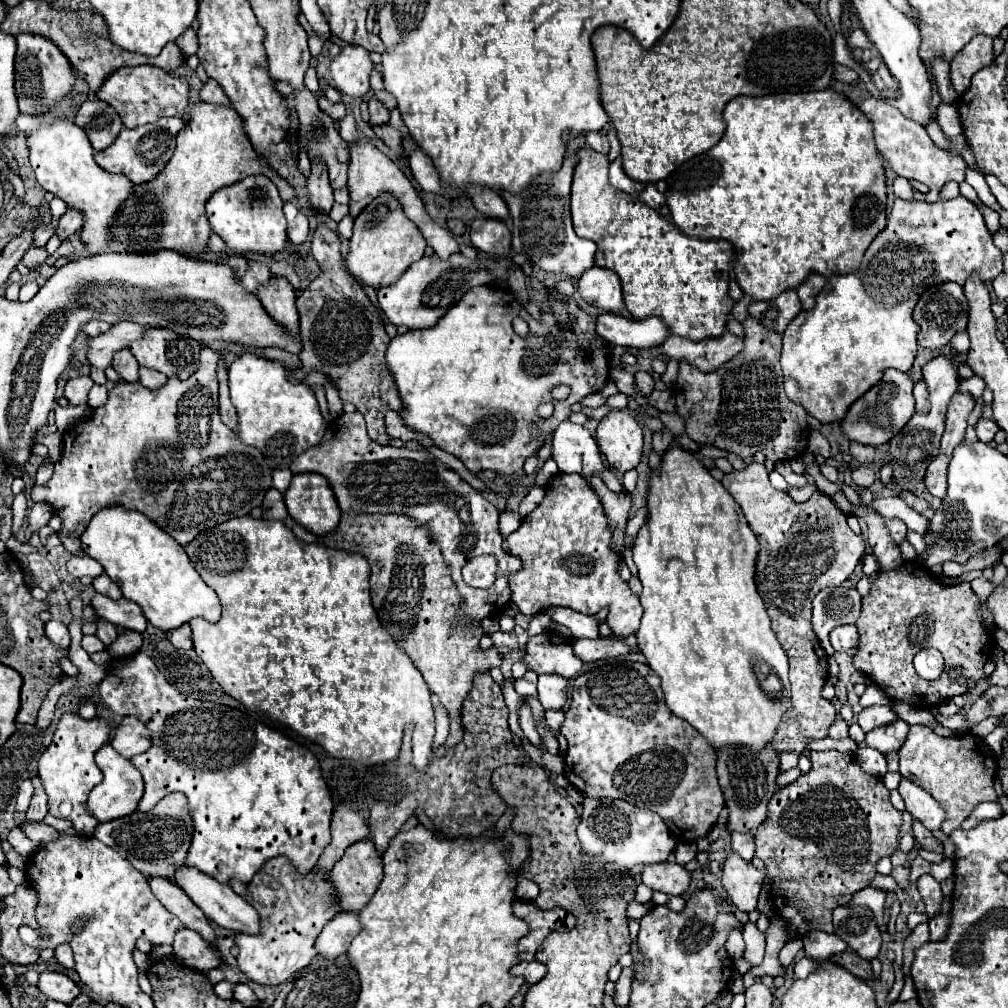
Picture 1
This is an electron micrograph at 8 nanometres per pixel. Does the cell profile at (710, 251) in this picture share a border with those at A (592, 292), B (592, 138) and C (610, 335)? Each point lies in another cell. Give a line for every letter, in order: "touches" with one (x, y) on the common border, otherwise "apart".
A: touches (618, 279)
B: touches (596, 150)
C: touches (649, 317)

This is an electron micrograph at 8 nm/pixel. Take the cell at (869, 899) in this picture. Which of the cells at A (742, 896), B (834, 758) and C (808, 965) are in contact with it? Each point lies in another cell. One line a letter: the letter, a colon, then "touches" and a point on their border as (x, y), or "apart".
A: apart
B: touches (852, 893)
C: apart

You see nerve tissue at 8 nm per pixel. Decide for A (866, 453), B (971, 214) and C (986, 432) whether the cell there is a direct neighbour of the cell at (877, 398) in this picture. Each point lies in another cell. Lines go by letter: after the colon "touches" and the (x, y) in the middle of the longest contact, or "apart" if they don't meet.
A: touches (863, 444)
B: touches (871, 387)
C: apart

